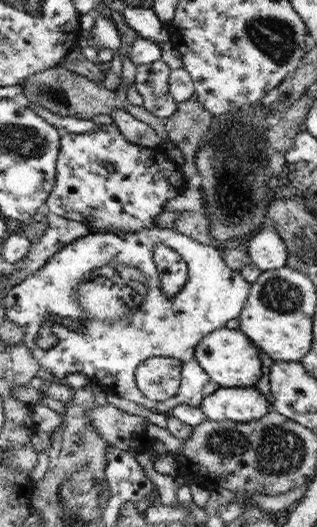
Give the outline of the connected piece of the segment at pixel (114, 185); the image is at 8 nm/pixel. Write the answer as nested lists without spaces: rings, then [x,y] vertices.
[[[112,122],[110,125],[99,125],[96,131],[86,134],[62,134],[61,137],[61,147],[60,154],[57,158],[57,181],[56,185],[53,187],[52,193],[46,198],[45,209],[49,211],[50,214],[56,216],[62,216],[65,218],[70,218],[71,220],[79,221],[84,225],[87,225],[90,230],[102,232],[104,229],[125,229],[130,232],[135,232],[136,230],[150,229],[154,227],[154,221],[156,217],[162,213],[163,207],[168,200],[178,197],[184,189],[184,177],[182,173],[176,173],[176,165],[168,159],[168,155],[158,155],[156,149],[148,149],[148,147],[140,147],[140,145],[134,145],[130,141],[126,141],[124,135],[120,132],[117,125]]]

